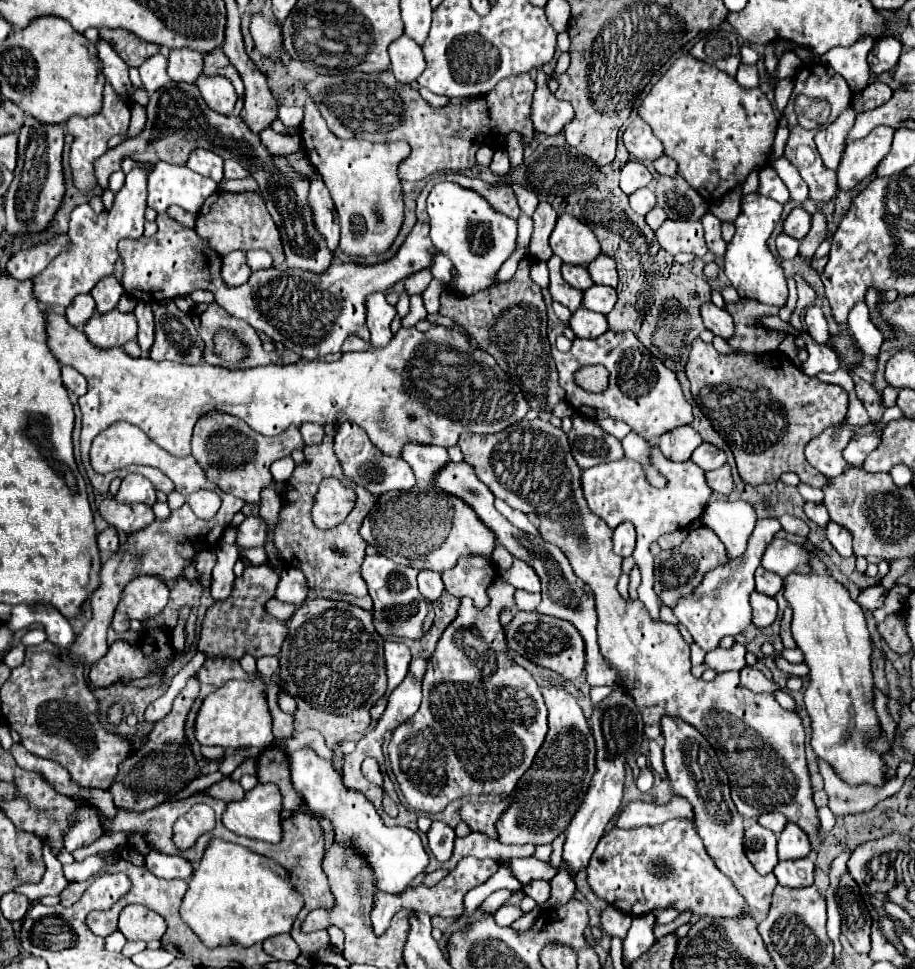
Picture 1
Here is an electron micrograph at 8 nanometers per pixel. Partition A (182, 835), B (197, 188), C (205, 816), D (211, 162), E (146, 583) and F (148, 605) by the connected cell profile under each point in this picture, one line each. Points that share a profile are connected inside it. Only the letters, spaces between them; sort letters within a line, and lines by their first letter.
A C
B
D
E F

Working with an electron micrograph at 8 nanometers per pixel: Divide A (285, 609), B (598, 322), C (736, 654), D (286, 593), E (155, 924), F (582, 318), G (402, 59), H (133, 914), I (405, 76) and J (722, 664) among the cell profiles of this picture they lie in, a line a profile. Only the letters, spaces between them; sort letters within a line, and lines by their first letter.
A
B F
C J
D
E H
G I

